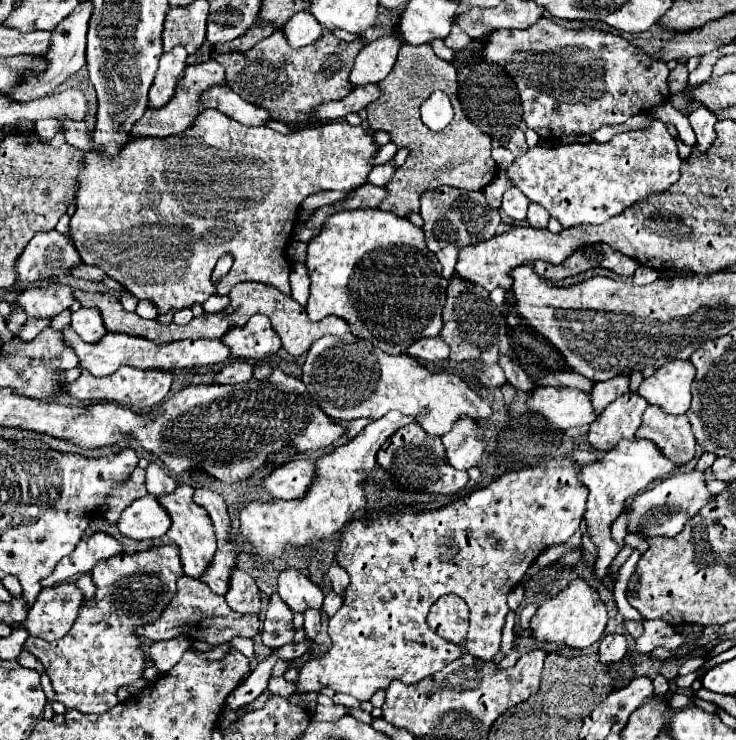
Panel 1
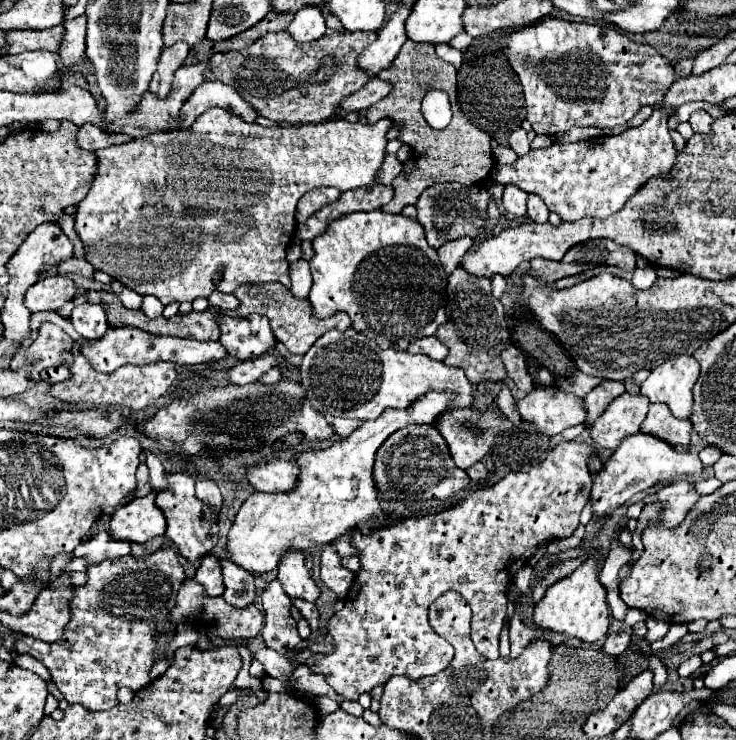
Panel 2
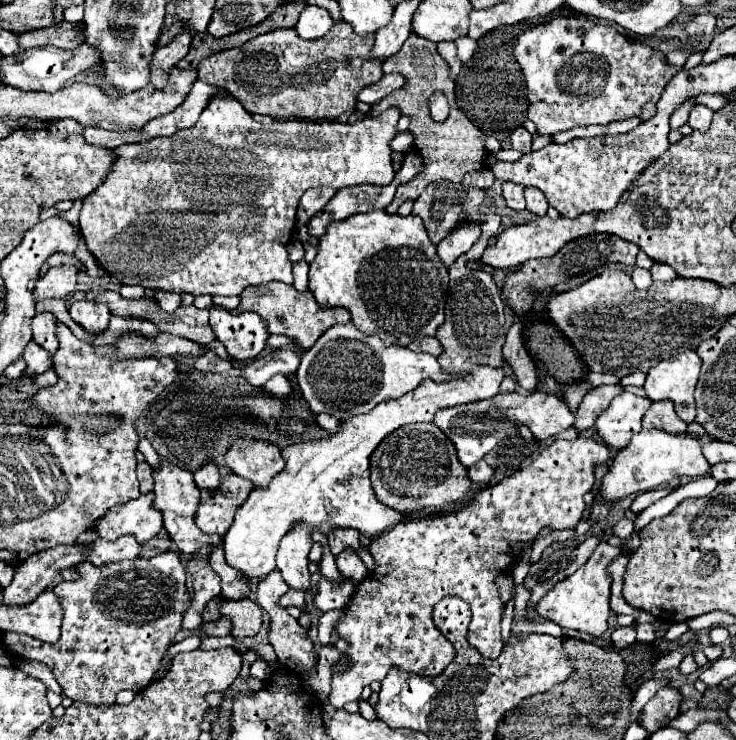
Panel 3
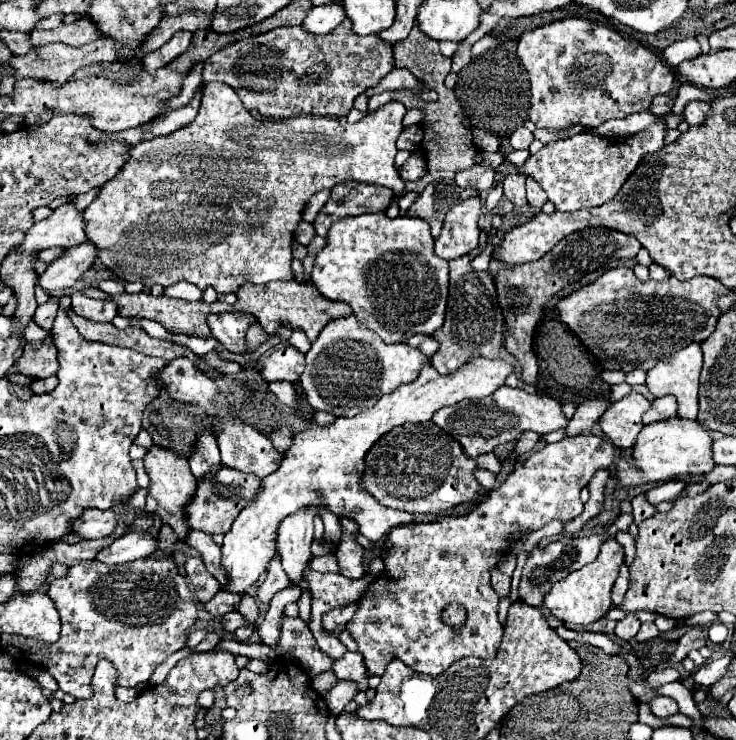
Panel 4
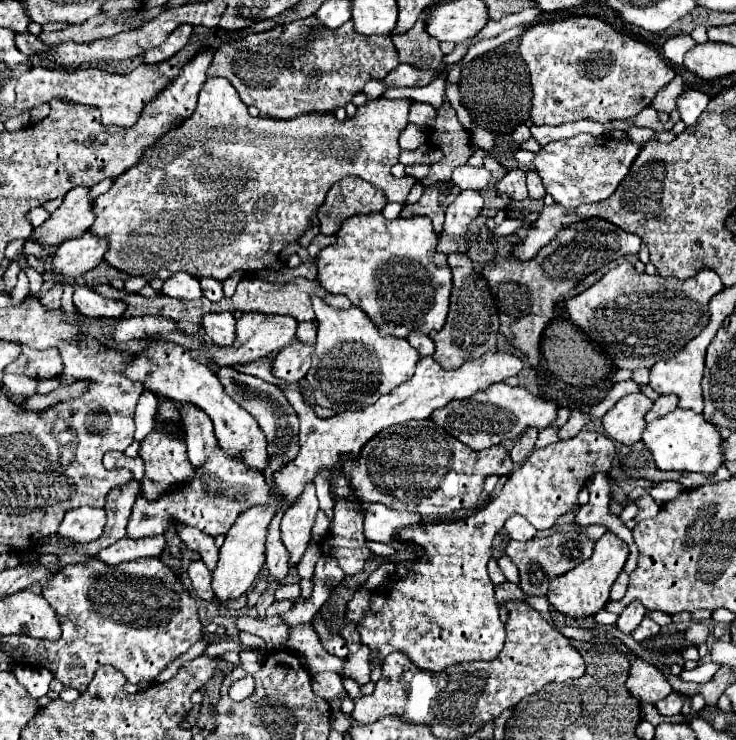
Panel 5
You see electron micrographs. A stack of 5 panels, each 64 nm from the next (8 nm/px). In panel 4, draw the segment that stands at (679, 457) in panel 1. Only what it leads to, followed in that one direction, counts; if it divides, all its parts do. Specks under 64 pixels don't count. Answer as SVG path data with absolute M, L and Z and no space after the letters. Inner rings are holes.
M664 396L664 398L656 398L652 402L652 408L642 416L642 422L652 424L656 420L666 420L670 416L676 416L676 398Z

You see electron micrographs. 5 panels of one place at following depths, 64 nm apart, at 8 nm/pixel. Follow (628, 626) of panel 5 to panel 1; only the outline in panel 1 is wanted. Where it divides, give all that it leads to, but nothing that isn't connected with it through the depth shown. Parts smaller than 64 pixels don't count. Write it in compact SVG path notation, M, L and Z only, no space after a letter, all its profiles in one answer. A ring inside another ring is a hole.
M606 634L602 640L600 640L600 648L598 648L598 656L602 662L616 662L620 660L624 654L628 652L628 640L624 634Z

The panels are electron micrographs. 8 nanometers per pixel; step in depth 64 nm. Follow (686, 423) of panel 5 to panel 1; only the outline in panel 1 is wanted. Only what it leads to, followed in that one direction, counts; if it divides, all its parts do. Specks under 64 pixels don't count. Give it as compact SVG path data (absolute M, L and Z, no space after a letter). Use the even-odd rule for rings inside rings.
M620 440L616 448L612 448L604 458L594 462L592 466L584 466L580 472L582 484L588 488L588 502L586 502L586 522L588 532L592 534L592 540L598 548L598 562L596 562L596 576L604 578L612 560L618 554L618 546L610 538L610 526L612 522L622 514L624 502L638 492L642 492L650 482L664 480L670 474L678 472L682 466L668 460L656 444L650 440Z

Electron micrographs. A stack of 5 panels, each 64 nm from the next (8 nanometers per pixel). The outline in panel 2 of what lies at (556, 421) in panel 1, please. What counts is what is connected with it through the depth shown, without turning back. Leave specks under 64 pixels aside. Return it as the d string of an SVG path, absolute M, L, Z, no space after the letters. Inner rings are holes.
M536 388L516 402L516 410L520 418L532 424L542 436L556 436L570 426L584 424L586 420L582 398L558 388Z

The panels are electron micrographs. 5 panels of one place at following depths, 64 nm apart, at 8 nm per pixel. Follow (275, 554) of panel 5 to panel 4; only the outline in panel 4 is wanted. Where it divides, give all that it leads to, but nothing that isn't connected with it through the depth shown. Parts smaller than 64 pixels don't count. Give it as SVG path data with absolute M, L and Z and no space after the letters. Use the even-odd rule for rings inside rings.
M276 550L276 556L272 556L272 564L268 566L266 580L264 580L264 582L260 584L260 588L258 588L258 598L260 598L260 602L268 604L268 602L272 600L272 596L274 596L278 590L286 588L286 586L290 586L290 580L288 580L288 576L284 576L284 568L282 568L282 564L280 564L280 554L278 554L278 550Z

